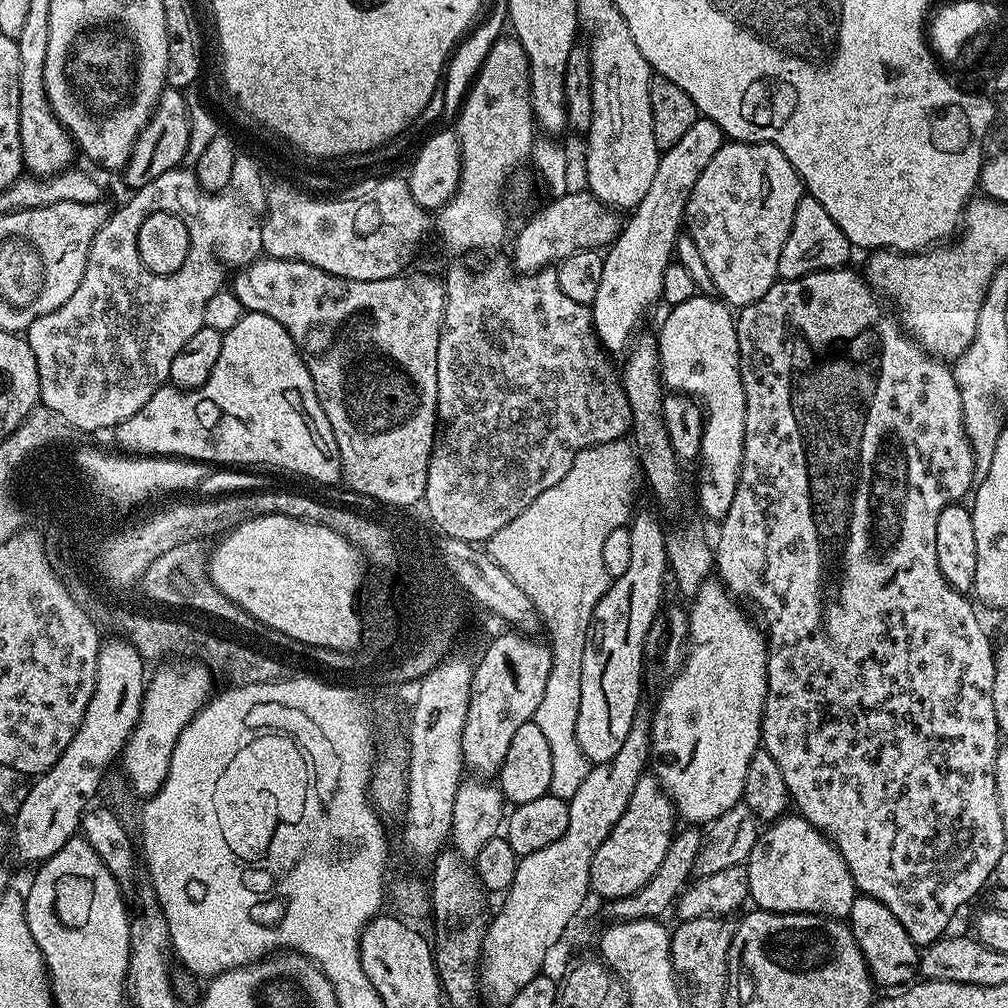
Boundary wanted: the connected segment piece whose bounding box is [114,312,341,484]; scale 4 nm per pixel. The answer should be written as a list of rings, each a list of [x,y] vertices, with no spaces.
[[[245,312],[235,326],[224,333],[222,354],[214,362],[214,370],[202,387],[181,390],[175,386],[159,388],[126,422],[116,425],[115,447],[121,453],[133,456],[175,457],[199,461],[209,466],[262,466],[281,468],[284,472],[297,472],[308,480],[332,484],[341,479],[340,451],[330,430],[330,418],[322,410],[310,370],[286,326],[274,322],[270,314]]]

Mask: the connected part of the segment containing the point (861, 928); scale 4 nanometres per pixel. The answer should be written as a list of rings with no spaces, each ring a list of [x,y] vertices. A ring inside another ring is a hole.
[[[857,895],[846,920],[866,958],[868,969],[872,971],[872,979],[877,985],[885,984],[888,987],[885,989],[896,990],[917,979],[920,971],[921,949],[910,938],[910,934],[906,934],[902,922],[898,922],[898,918],[894,918],[894,914],[890,914],[890,910],[886,910],[886,906],[878,902],[878,898]]]

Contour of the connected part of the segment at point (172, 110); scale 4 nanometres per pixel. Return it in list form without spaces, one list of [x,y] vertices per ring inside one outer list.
[[[165,87],[156,111],[153,112],[148,125],[141,130],[130,158],[122,169],[122,175],[129,184],[129,189],[135,190],[146,186],[146,182],[154,182],[158,174],[166,174],[166,170],[181,167],[185,163],[190,142],[191,118],[185,93],[178,88]]]

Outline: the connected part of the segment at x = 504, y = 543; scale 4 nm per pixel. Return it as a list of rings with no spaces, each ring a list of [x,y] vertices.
[[[627,439],[584,448],[576,455],[566,478],[562,478],[558,486],[550,486],[546,494],[538,494],[538,498],[534,498],[534,502],[530,502],[530,506],[526,506],[526,510],[514,518],[514,522],[506,522],[506,526],[502,526],[502,530],[498,530],[498,534],[486,542],[490,559],[533,600],[543,620],[543,627],[547,634],[552,635],[550,678],[546,678],[546,691],[542,694],[542,702],[538,702],[534,719],[538,730],[546,734],[546,742],[550,742],[554,766],[551,795],[566,801],[572,799],[578,786],[582,786],[590,767],[586,754],[582,754],[582,746],[578,746],[576,723],[582,698],[582,654],[586,650],[588,630],[592,627],[592,615],[610,583],[606,562],[602,562],[602,545],[606,543],[606,534],[610,534],[610,530],[623,528],[629,523],[634,512],[632,503],[636,500],[636,479],[639,481],[641,476],[638,457]]]

